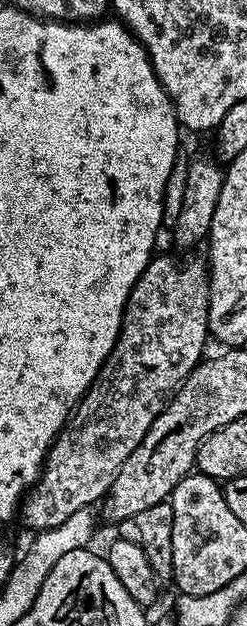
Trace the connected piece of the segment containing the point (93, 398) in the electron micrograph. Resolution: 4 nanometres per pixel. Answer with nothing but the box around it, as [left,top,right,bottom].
[21,253,211,533]

